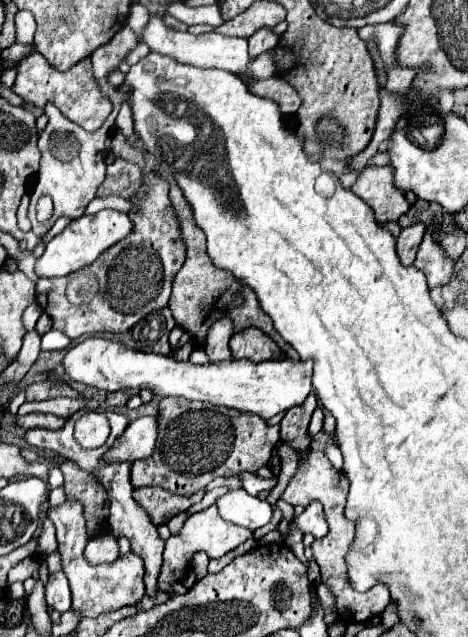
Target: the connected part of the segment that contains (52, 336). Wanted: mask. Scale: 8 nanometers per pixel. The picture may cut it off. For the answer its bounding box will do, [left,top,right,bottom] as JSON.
[42,330,70,350]

